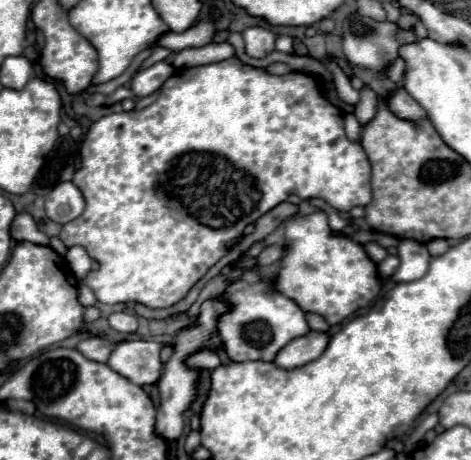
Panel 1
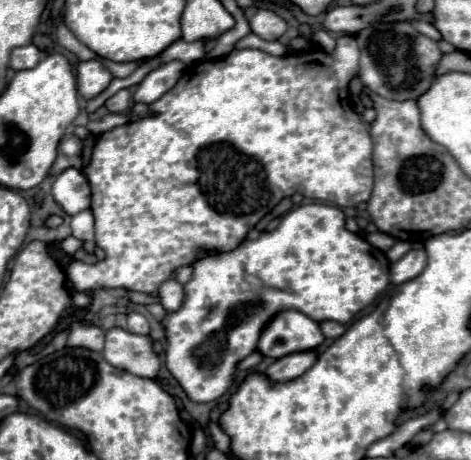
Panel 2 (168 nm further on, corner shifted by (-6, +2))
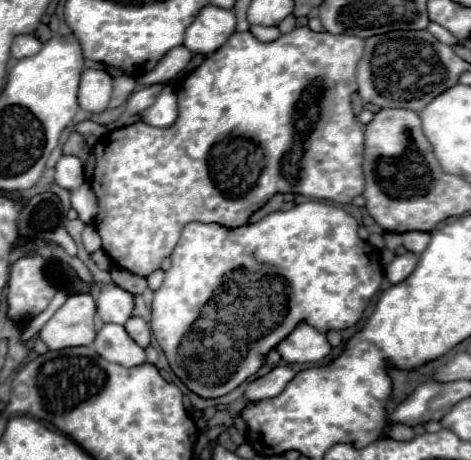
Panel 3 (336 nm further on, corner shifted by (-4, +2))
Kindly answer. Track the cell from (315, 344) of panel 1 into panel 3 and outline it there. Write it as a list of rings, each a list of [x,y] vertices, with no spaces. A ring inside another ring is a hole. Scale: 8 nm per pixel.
[[[278,365],[276,369],[272,369],[268,375],[248,383],[246,391],[244,391],[244,397],[252,403],[256,401],[264,401],[264,399],[270,399],[270,397],[276,397],[278,393],[284,391],[284,387],[292,381],[296,373],[288,367],[288,365]]]

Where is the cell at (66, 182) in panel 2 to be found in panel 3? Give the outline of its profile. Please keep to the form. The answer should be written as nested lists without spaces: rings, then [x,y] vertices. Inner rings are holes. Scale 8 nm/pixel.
[[[62,155],[60,161],[56,163],[56,183],[62,185],[64,189],[78,189],[84,183],[84,167],[82,161],[76,155]]]

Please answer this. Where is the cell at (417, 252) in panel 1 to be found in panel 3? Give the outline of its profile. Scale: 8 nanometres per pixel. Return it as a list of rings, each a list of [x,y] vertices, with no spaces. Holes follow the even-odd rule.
[[[404,253],[404,255],[396,255],[394,261],[386,267],[386,279],[390,283],[400,283],[404,281],[416,267],[418,263],[418,255],[414,253]]]

